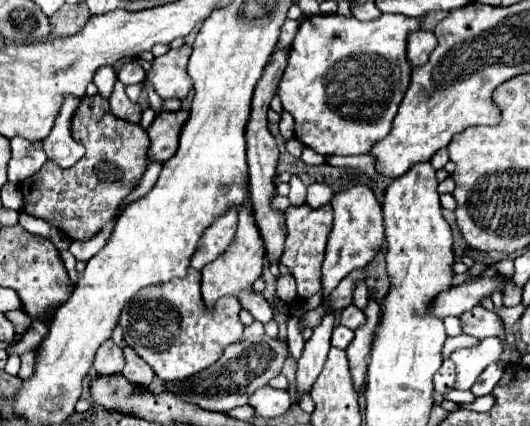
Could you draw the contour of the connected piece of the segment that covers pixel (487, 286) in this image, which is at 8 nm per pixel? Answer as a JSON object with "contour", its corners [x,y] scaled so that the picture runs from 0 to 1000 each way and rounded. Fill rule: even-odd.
{"contour":[[[949,646],[926,650],[926,655],[904,655],[904,650],[885,650],[874,669],[862,669],[840,688],[832,688],[821,702],[821,716],[813,721],[813,735],[821,744],[847,744],[858,739],[866,744],[870,735],[892,725],[911,697],[923,697],[934,678],[949,674]]]}

